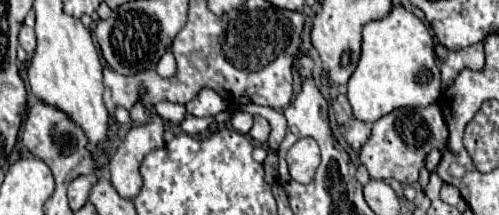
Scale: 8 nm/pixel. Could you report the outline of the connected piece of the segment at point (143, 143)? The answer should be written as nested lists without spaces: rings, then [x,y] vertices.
[[[153,114],[147,124],[133,126],[127,132],[125,140],[113,150],[113,158],[109,160],[109,174],[121,198],[135,198],[141,192],[143,180],[139,166],[151,150],[165,146],[163,134],[165,122],[161,116]]]

